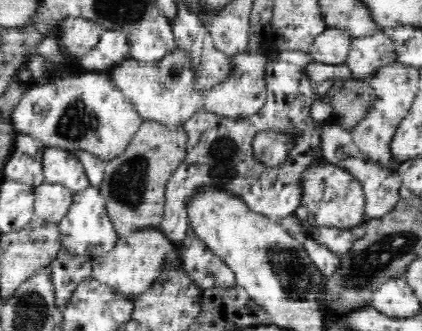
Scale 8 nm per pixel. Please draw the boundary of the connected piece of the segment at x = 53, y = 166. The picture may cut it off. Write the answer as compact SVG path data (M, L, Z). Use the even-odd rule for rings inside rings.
M53 147L44 154L45 183L60 184L74 195L92 186L82 162L65 149Z

